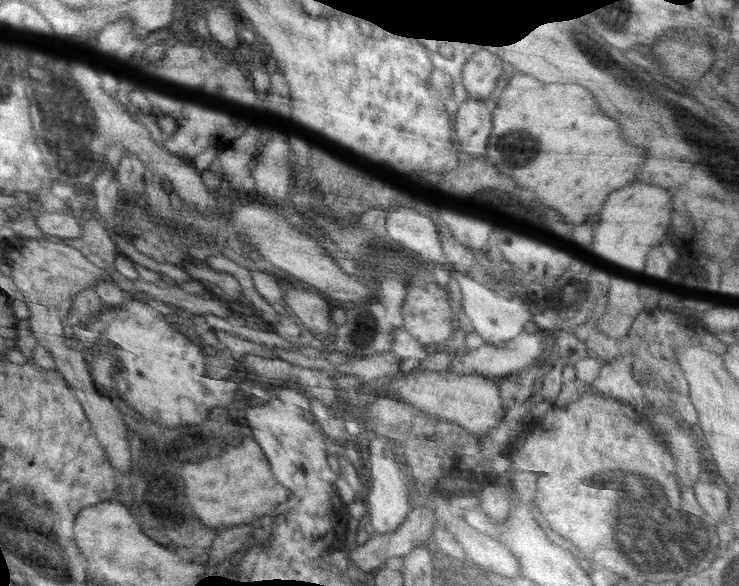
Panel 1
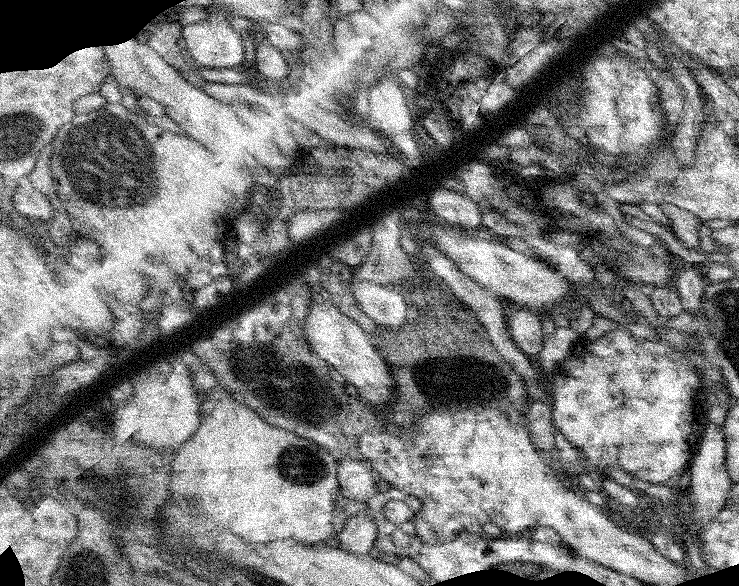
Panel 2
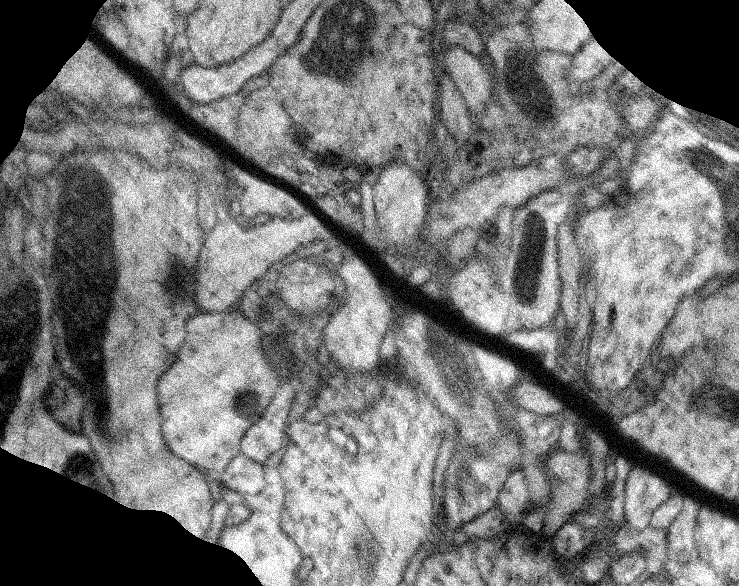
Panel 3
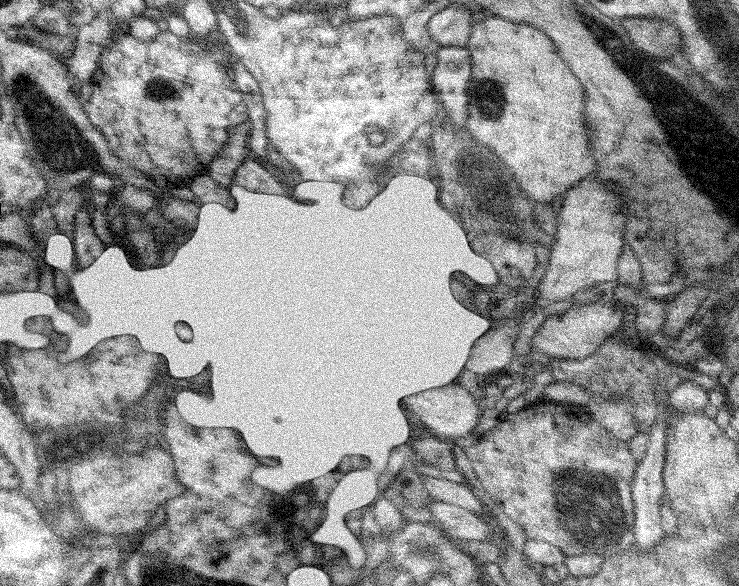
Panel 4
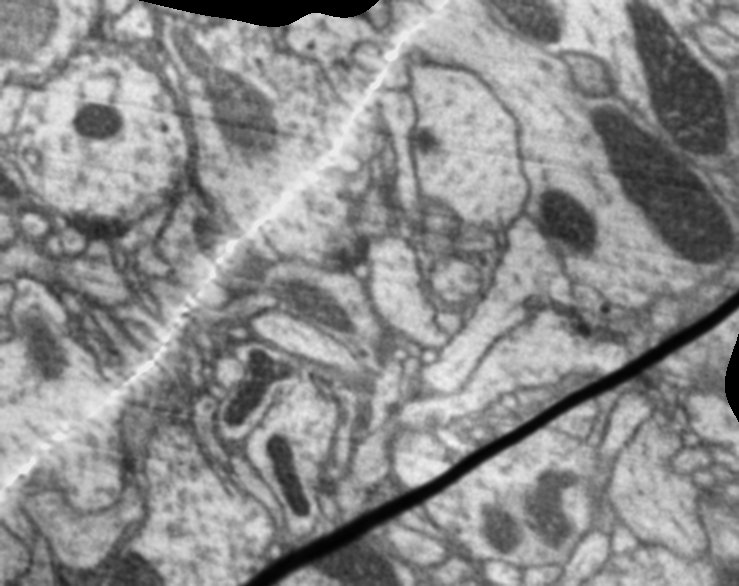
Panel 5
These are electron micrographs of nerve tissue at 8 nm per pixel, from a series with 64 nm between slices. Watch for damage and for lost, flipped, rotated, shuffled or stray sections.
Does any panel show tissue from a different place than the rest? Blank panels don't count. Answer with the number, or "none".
none

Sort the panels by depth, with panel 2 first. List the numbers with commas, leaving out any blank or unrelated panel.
2, 1, 4, 3, 5

